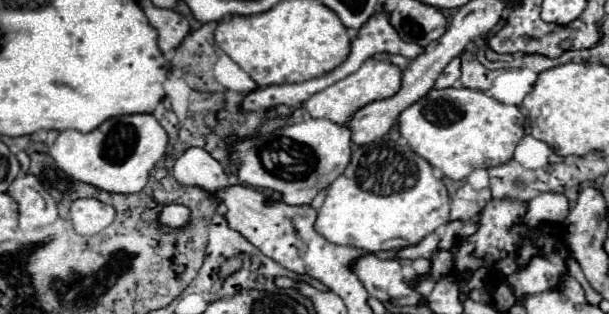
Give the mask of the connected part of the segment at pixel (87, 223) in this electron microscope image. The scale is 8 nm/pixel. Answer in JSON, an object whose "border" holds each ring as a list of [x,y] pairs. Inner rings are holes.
{"border":[[[97,198],[73,200],[69,212],[71,212],[73,230],[81,236],[93,236],[93,234],[101,232],[115,218],[115,210],[111,206],[99,202]]]}

